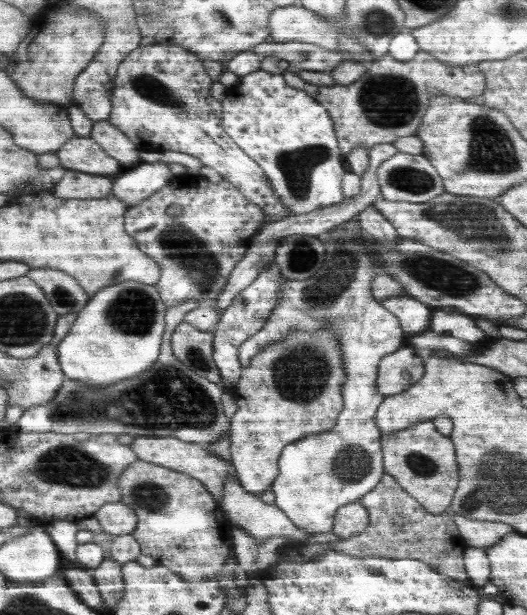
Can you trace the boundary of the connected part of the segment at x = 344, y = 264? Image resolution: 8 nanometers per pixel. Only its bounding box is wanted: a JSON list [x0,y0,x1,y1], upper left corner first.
[242,218,406,535]

